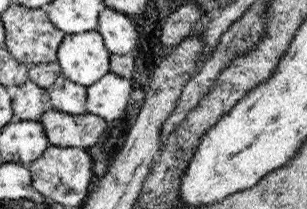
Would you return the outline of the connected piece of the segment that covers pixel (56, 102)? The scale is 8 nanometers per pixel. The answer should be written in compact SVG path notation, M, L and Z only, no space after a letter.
M60 75L47 94L50 109L71 116L86 114L86 88L70 82L65 76Z

